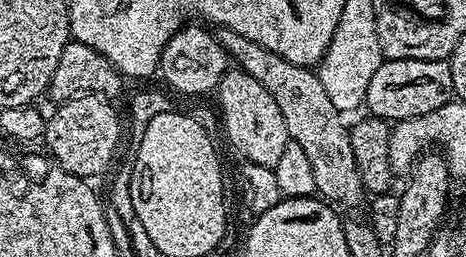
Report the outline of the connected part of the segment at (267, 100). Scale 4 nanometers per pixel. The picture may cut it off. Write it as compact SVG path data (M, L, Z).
M233 67L223 75L219 86L220 93L221 117L225 120L225 133L229 136L234 151L241 156L241 159L251 163L272 166L279 163L279 159L283 156L283 147L287 147L290 140L289 132L287 123L283 123L283 114L279 112L279 106L275 104L275 99L271 99L267 87L263 87L263 83L259 83L259 79L251 79L251 75L247 75L242 69Z

